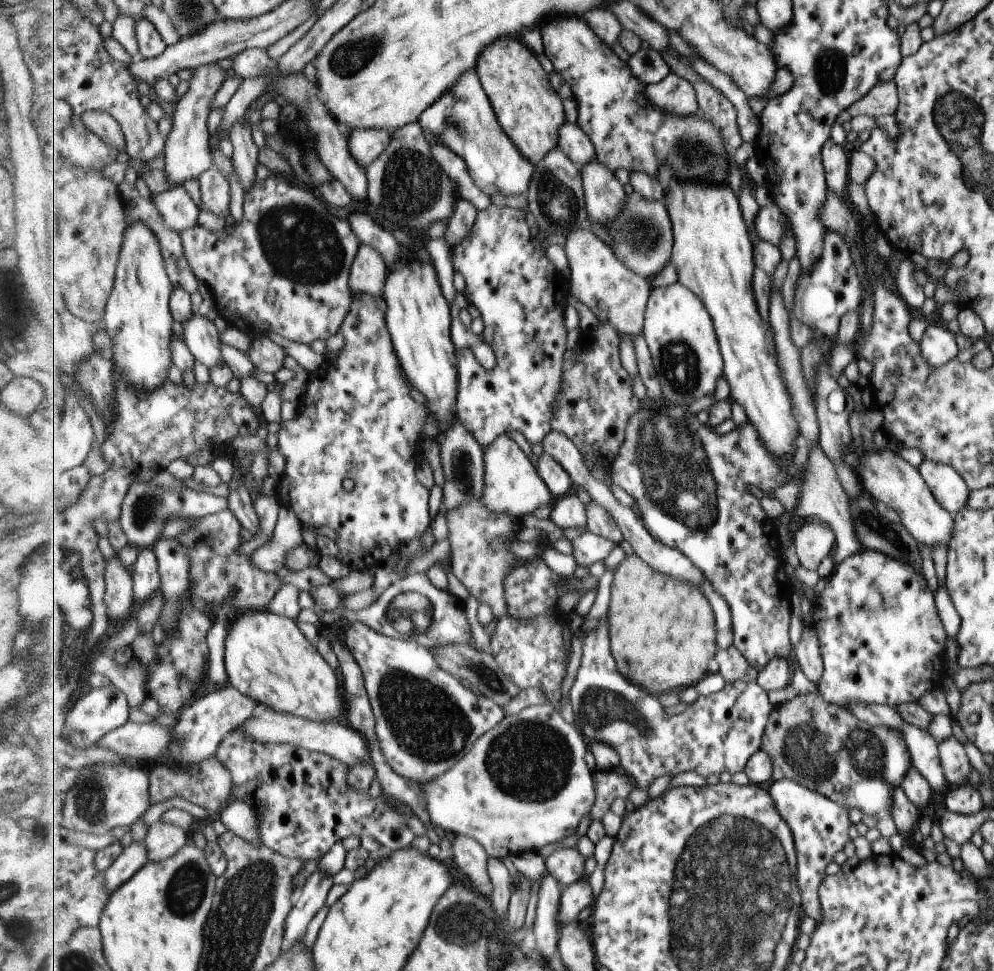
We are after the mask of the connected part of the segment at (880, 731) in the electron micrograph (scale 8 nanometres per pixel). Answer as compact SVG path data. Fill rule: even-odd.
M818 693L796 696L775 706L770 725L762 743L762 750L771 758L773 782L790 779L821 794L837 804L856 808L863 815L875 819L875 828L883 838L896 834L890 816L892 791L898 788L910 768L910 759L902 735L885 726L870 726L859 721L843 707L827 703Z

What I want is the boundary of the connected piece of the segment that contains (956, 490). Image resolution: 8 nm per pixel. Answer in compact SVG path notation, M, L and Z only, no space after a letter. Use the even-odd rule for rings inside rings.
M931 460L923 461L917 470L933 499L944 510L955 514L966 507L969 490L955 470Z

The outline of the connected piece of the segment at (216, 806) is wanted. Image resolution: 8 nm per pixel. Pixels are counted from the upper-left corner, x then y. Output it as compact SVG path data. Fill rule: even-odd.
M217 756L209 758L198 766L183 766L177 762L161 762L163 765L156 765L149 774L149 796L151 804L164 801L175 796L183 797L188 802L203 807L215 813L221 814L225 807L231 804L232 796L232 775L223 763L219 762Z

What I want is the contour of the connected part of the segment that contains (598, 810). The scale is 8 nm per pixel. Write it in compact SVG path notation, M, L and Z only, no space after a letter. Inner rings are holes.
M621 769L595 774L596 804L590 814L590 822L601 821L612 810L615 800L629 798L635 784Z

